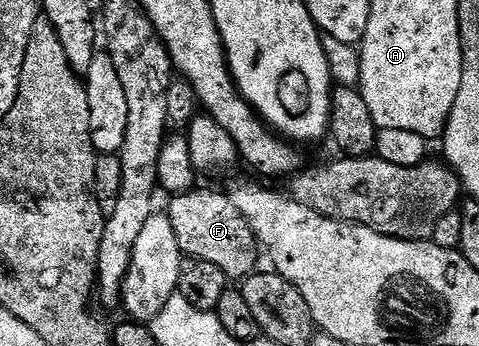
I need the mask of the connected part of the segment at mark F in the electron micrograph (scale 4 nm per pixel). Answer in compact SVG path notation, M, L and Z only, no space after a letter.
M194 188L186 194L175 194L168 199L167 213L171 226L175 228L182 255L186 259L215 264L229 280L244 280L258 269L259 243L255 232L251 232L251 224L247 224L243 212L235 208L228 193L220 194L217 190L201 189Z

